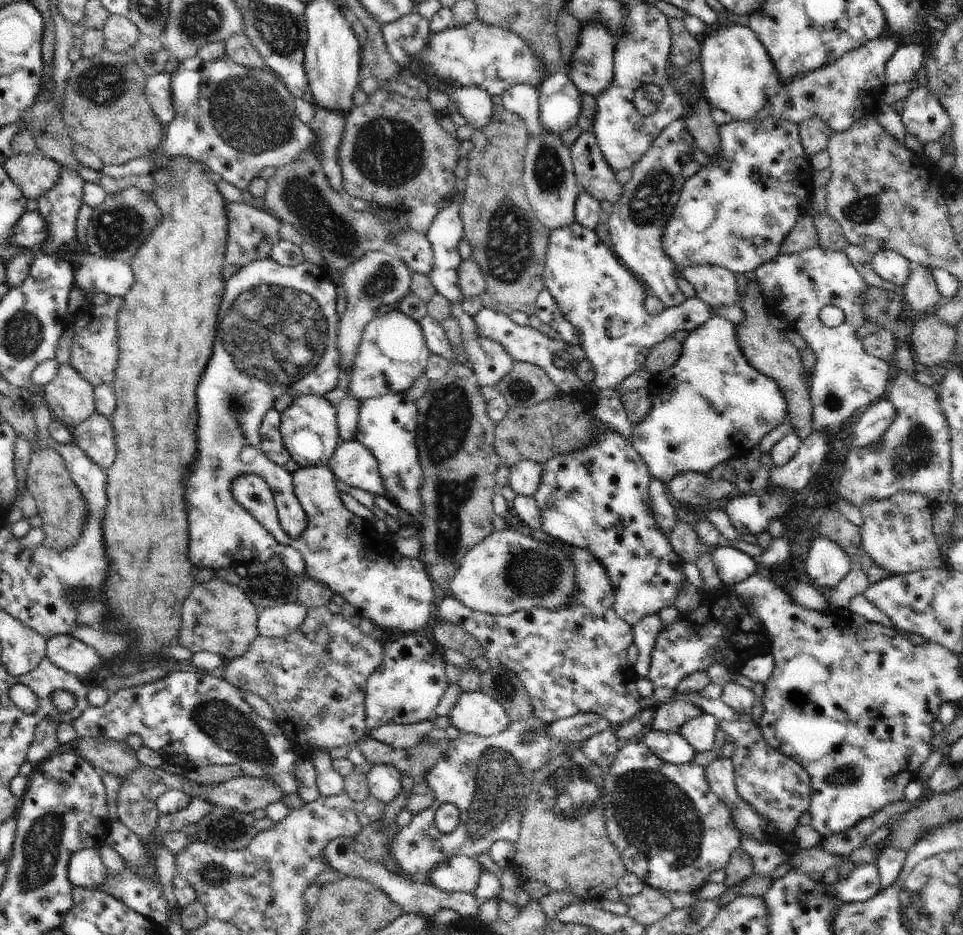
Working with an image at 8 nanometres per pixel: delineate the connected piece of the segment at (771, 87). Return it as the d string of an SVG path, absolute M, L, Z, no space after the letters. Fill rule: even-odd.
M716 27L707 31L701 42L703 92L713 108L728 112L733 120L744 122L776 117L799 125L818 117L825 120L833 132L846 130L864 115L874 116L888 85L886 63L902 44L894 34L882 35L848 51L832 64L800 73L784 82L768 51L750 27Z

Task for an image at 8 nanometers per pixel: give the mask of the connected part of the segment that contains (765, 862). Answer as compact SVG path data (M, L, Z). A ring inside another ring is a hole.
M740 837L743 851L750 856L756 875L770 875L780 864L791 860L788 851L768 842Z

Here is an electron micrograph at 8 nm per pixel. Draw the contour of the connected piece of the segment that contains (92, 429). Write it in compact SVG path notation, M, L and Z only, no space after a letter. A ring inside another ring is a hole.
M94 413L90 418L72 429L73 442L95 462L108 470L116 460L116 442L114 428L108 418Z

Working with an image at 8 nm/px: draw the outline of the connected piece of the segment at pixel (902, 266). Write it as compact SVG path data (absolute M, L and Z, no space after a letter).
M892 249L879 250L871 257L871 263L876 274L897 285L905 284L913 267L912 262Z

